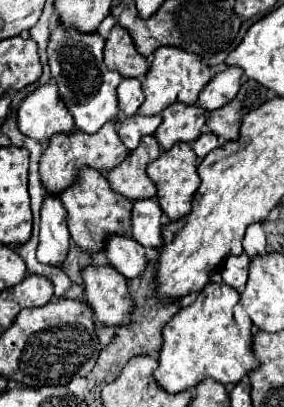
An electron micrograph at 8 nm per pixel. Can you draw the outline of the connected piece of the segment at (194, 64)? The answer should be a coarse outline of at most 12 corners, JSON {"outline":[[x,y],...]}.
{"outline":[[157,48],[143,80],[143,116],[195,104],[209,84],[203,60]]}

